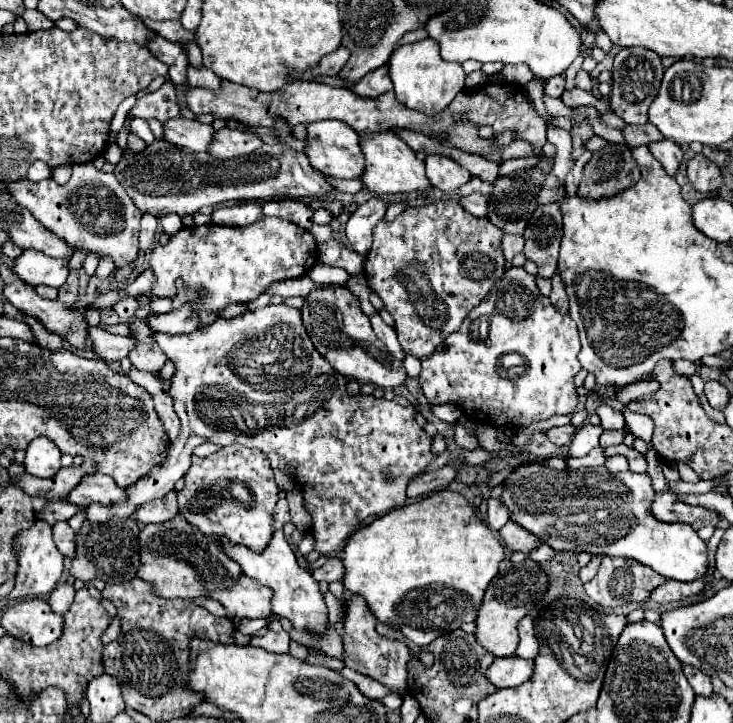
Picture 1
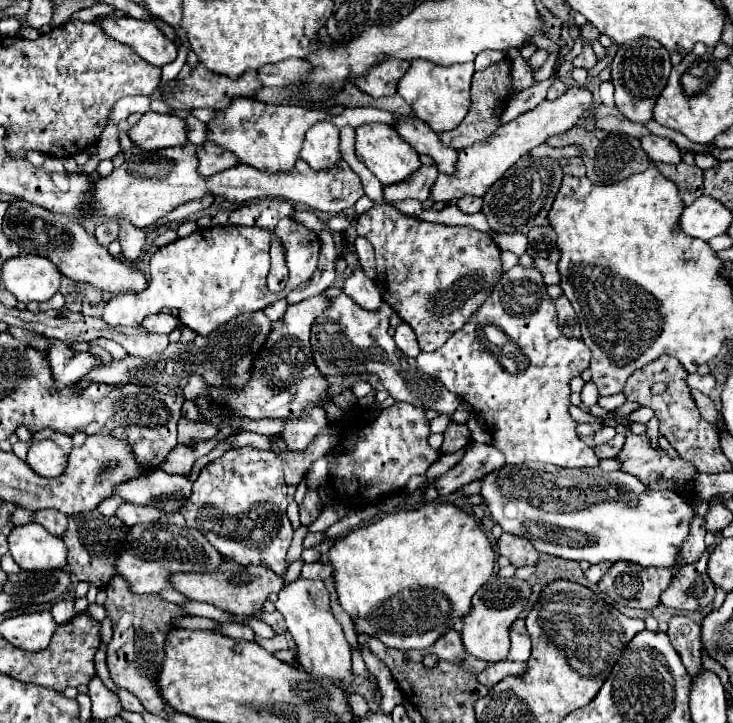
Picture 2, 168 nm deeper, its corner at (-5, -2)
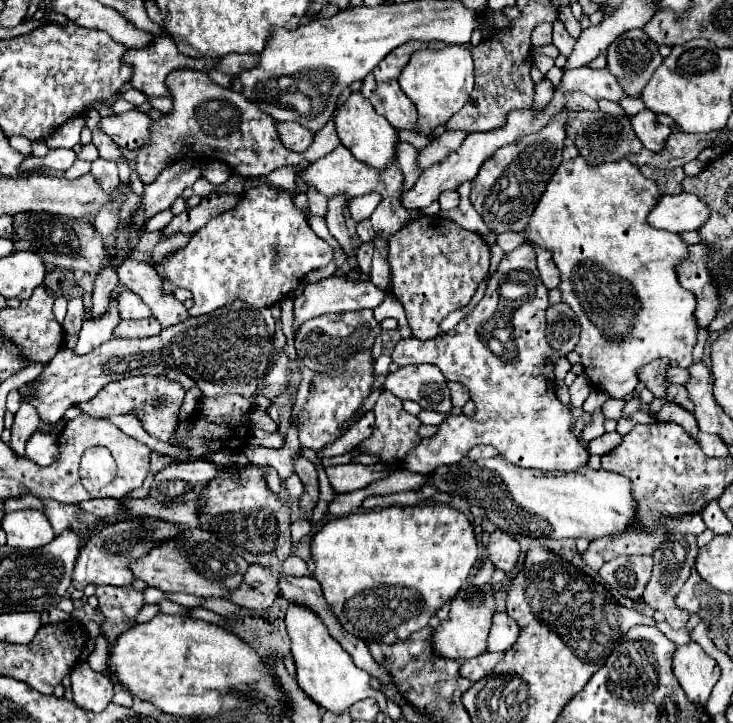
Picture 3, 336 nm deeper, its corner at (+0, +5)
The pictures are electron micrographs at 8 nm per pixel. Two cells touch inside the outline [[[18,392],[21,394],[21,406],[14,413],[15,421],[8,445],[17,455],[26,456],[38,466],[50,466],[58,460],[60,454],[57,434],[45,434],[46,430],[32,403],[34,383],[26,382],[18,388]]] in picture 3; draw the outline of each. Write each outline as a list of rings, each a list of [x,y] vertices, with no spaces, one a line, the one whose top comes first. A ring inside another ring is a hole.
[[[32,381],[26,382],[18,388],[18,392],[21,394],[21,406],[14,413],[15,421],[11,427],[11,441],[8,445],[17,455],[26,456],[27,441],[35,431],[43,429],[44,426],[39,419],[34,403],[32,403],[34,383]]]
[[[45,429],[35,431],[26,444],[27,459],[38,466],[54,464],[60,454],[57,434],[54,433],[54,436],[51,436],[51,434],[45,434],[45,431]]]

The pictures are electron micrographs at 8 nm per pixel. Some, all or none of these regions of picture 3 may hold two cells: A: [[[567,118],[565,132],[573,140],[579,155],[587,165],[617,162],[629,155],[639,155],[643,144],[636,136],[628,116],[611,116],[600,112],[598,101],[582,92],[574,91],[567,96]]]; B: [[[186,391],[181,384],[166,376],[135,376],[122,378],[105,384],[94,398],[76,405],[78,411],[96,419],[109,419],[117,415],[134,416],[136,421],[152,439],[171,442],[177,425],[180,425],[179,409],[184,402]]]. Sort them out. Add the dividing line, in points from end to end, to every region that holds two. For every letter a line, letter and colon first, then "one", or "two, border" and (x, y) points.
A: two, border (567, 110), (583, 110), (599, 112)
B: one

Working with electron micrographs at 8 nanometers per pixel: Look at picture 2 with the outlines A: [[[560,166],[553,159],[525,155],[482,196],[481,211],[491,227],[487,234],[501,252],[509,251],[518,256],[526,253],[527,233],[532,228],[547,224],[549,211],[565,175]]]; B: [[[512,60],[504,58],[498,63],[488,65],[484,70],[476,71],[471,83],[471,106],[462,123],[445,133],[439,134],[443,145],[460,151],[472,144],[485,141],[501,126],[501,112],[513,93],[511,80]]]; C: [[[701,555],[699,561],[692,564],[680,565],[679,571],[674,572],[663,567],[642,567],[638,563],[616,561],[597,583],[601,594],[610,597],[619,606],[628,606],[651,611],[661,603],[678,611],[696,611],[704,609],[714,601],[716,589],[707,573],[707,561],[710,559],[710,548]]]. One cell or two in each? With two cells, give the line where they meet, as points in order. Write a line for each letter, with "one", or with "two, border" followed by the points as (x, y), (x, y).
A: two, border (491, 229), (500, 232), (523, 232), (526, 234)
B: one
C: two, border (674, 572), (669, 585), (660, 594), (661, 602)

